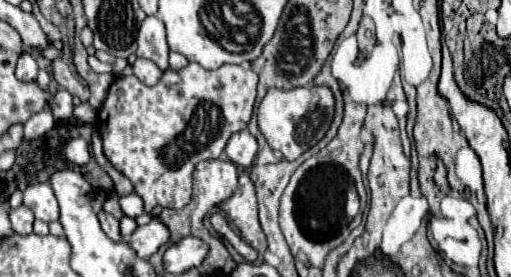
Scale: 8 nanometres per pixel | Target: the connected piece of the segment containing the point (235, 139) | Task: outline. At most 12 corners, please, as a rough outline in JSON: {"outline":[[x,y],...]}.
{"outline":[[248,129],[234,133],[224,157],[250,169],[258,143]]}

